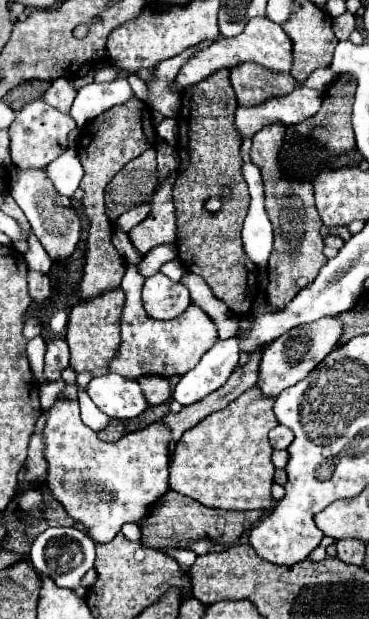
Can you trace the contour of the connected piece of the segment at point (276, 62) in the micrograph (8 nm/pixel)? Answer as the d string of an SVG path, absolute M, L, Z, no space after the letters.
M254 17L252 21L248 21L248 25L244 27L244 31L240 35L234 35L230 39L228 37L216 39L214 45L210 45L208 49L198 51L176 75L178 91L210 77L212 71L232 69L238 63L256 63L272 73L288 73L290 75L292 73L292 41L278 23L270 21L268 17Z

